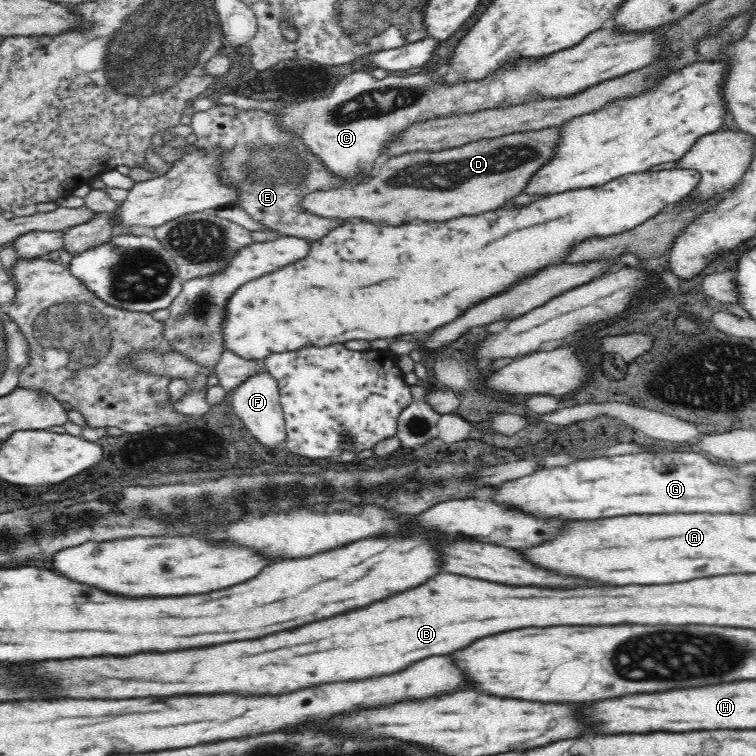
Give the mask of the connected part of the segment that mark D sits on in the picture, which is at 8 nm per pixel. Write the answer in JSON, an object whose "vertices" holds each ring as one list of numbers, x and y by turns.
{"vertices":[[562,127,508,133,496,138,480,139,464,146,440,152,412,152,389,159,377,177,358,185,312,192,304,196,306,211,326,218,360,219,383,225,400,226,412,221,448,221,460,216,476,216,503,208,506,202,518,198,528,188,532,176,556,158,562,140]]}

